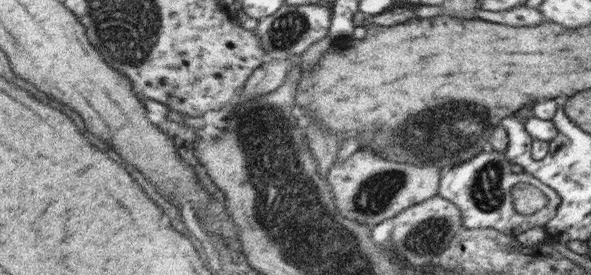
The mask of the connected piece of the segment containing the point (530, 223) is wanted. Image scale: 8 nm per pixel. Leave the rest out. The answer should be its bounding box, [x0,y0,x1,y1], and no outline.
[438,149,560,237]

